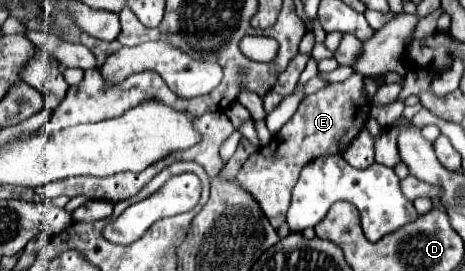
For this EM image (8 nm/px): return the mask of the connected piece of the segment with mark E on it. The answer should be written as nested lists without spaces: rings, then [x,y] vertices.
[[[355,73],[343,83],[331,83],[325,89],[307,95],[291,121],[281,127],[277,139],[273,137],[269,145],[261,147],[243,163],[237,173],[237,183],[243,187],[243,191],[249,191],[249,195],[259,203],[275,229],[285,223],[291,191],[299,179],[301,169],[311,159],[341,153],[365,127],[369,119],[369,107],[371,105],[363,93],[363,75]]]

